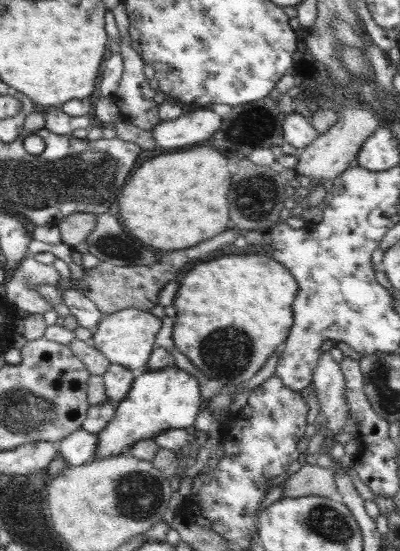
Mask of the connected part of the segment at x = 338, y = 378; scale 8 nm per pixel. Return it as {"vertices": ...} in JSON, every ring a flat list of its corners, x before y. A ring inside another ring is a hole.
{"vertices":[[321,351,317,361,312,385,326,426,337,435,348,423,348,405,344,399,345,379,340,364,334,361,329,351]]}

